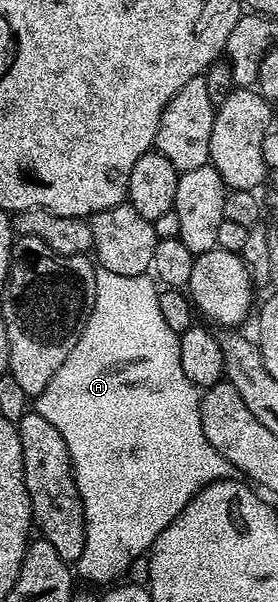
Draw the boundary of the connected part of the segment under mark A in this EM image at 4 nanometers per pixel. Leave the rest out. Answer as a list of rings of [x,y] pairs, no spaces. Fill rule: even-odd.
[[[101,267],[95,269],[95,301],[93,310],[87,319],[87,325],[83,327],[83,333],[79,336],[77,346],[69,350],[69,358],[61,362],[61,370],[49,378],[49,386],[41,390],[39,396],[34,397],[33,408],[41,414],[41,418],[46,418],[52,426],[57,426],[61,430],[61,438],[65,438],[65,446],[71,455],[71,471],[75,477],[75,485],[79,491],[79,497],[83,499],[83,513],[85,514],[85,550],[81,558],[74,561],[73,568],[87,580],[92,580],[95,584],[111,586],[120,579],[119,575],[138,558],[146,553],[155,539],[167,529],[185,510],[185,506],[197,493],[214,480],[226,480],[232,475],[231,463],[213,446],[209,446],[209,438],[205,438],[205,430],[201,430],[201,410],[199,409],[200,389],[195,387],[189,378],[185,378],[185,370],[181,370],[181,346],[176,332],[169,330],[165,323],[165,318],[161,318],[161,306],[159,305],[160,289],[156,281],[150,275],[126,276],[125,274],[113,274],[109,270]]]

